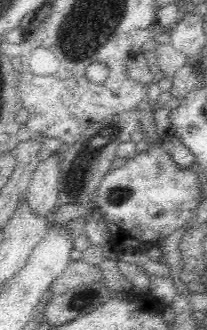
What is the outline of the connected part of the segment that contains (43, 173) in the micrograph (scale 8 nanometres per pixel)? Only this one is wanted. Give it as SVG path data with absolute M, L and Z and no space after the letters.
M55 153L49 159L42 160L34 170L26 199L35 215L46 218L60 205L57 201L60 170Z

